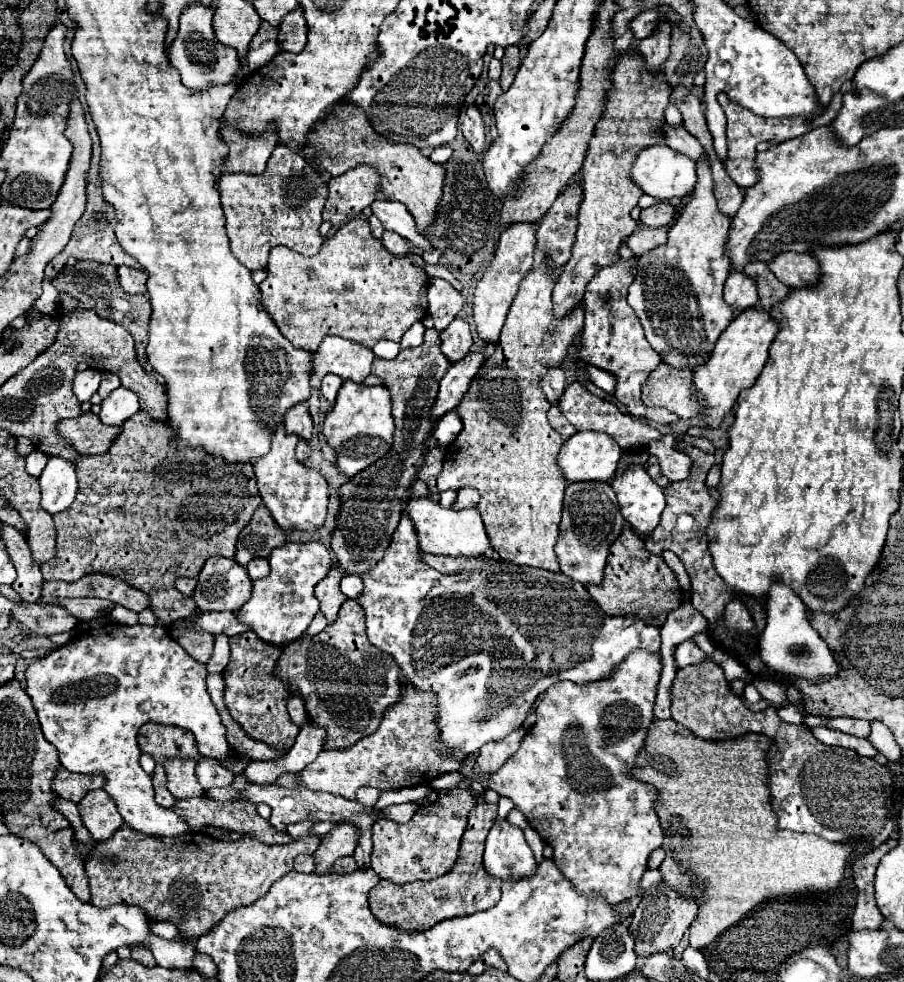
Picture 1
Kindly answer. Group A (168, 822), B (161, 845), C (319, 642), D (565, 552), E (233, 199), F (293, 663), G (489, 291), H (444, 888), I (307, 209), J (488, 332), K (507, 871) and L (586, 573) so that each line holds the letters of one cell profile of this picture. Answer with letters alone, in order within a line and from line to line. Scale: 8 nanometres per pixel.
A
B
C F
D L
E I
G J
H
K

